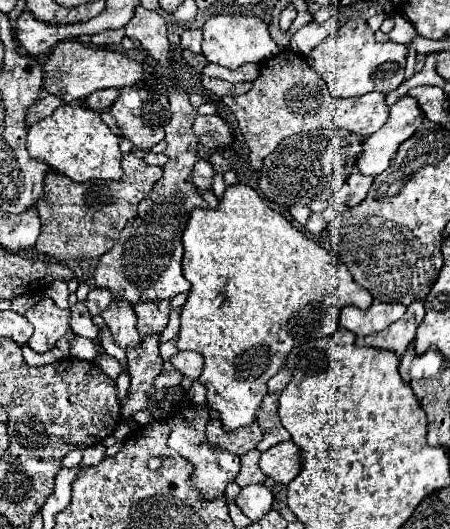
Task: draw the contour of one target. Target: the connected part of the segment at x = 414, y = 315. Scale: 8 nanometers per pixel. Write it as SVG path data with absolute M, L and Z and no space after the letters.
M414 301L414 303L408 305L406 315L402 319L394 321L390 327L386 327L380 333L374 333L374 335L368 335L368 337L358 337L356 345L358 347L370 345L370 347L376 347L376 349L388 349L388 351L394 351L398 357L402 357L408 343L414 339L416 329L418 329L422 319L424 319L424 303Z

